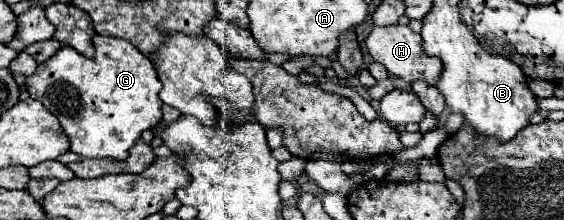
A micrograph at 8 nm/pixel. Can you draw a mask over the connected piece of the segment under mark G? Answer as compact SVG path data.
M96 34L96 54L86 58L70 46L62 46L54 58L38 64L34 76L26 76L26 86L32 98L38 98L58 120L64 134L70 138L70 152L84 158L106 158L106 160L126 160L128 150L140 138L144 130L152 130L162 120L162 100L158 92L162 88L156 70L138 48L128 40L100 36Z

